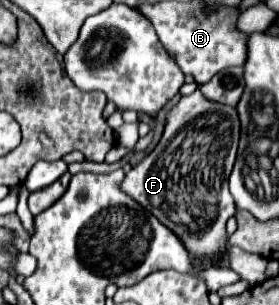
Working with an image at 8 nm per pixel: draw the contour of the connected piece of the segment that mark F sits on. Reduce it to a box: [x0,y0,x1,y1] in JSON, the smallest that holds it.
[123,90,239,274]

